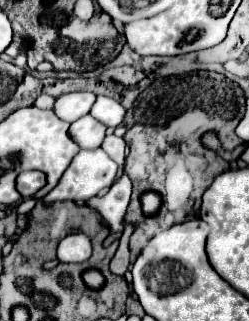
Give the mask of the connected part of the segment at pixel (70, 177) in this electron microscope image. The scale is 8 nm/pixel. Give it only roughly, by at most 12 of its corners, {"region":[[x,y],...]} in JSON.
{"region":[[81,151],[43,197],[87,201],[113,185],[117,163]]}

